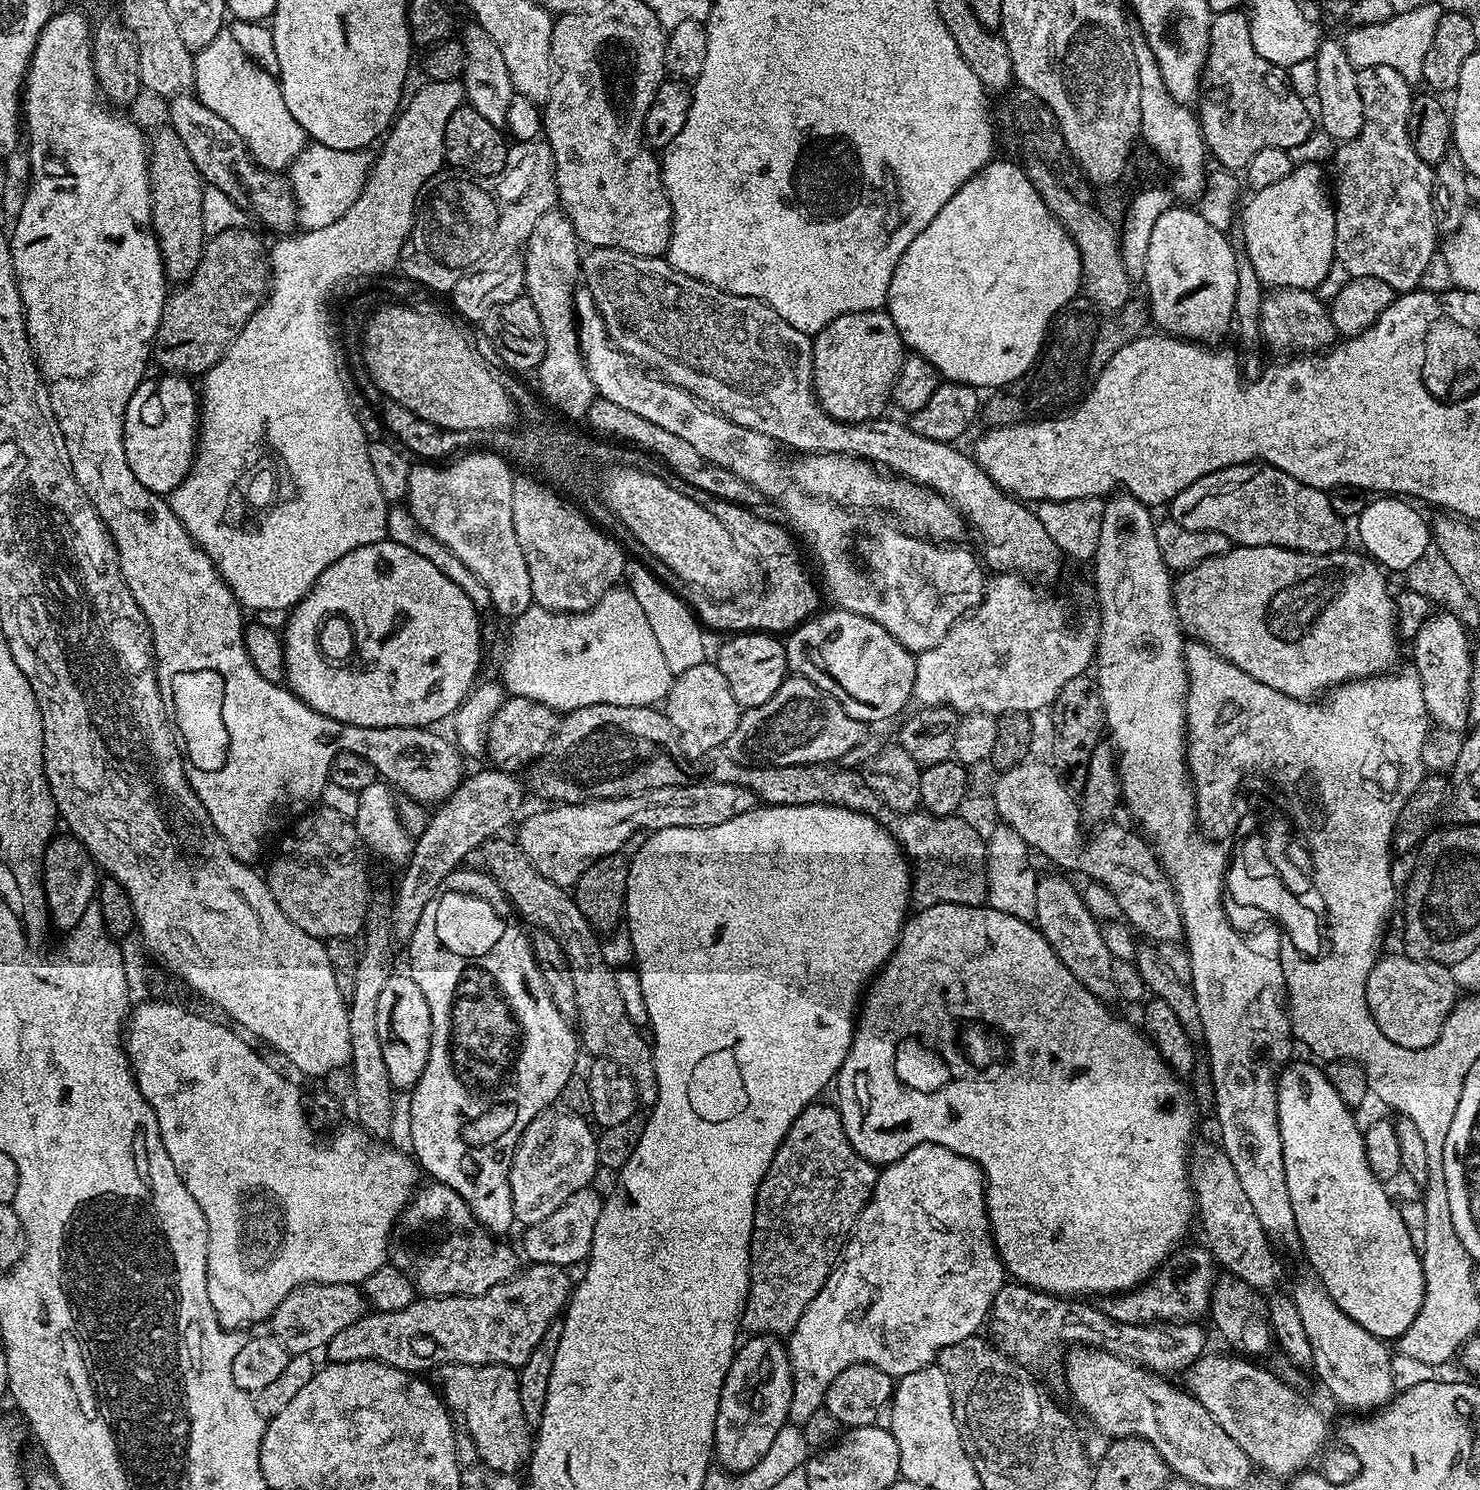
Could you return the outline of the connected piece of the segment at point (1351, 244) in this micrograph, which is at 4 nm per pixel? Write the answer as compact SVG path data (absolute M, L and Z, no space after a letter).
M1370 66L1369 68L1361 68L1357 71L1356 77L1358 78L1358 94L1362 98L1362 106L1364 107L1364 125L1353 140L1341 143L1334 152L1336 168L1340 171L1340 177L1336 180L1336 192L1334 188L1334 207L1336 210L1336 229L1334 230L1335 259L1341 266L1346 268L1351 277L1365 276L1366 278L1378 278L1382 282L1386 282L1386 286L1390 286L1393 293L1403 294L1413 291L1419 285L1416 283L1423 278L1424 271L1427 270L1428 263L1432 260L1432 255L1435 252L1437 255L1438 252L1438 240L1436 244L1438 231L1434 214L1431 210L1433 169L1426 162L1422 162L1422 158L1418 158L1418 154L1414 154L1414 146L1410 146L1408 119L1410 118L1410 102L1414 95L1413 85L1408 84L1406 78L1402 78L1402 74L1398 74L1398 70L1394 70L1394 66Z

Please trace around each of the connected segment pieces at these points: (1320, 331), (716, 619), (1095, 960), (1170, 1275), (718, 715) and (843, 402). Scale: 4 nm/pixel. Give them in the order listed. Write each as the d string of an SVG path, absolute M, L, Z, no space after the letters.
M1274 288L1265 295L1260 315L1263 343L1284 354L1320 354L1337 343L1338 333L1329 305L1306 288Z
M628 446L624 449L628 453L625 465L662 478L662 482L666 482L666 486L677 488L679 492L694 498L694 502L703 504L706 510L710 510L710 514L714 514L714 518L718 518L718 522L722 522L722 526L726 526L726 530L732 535L734 542L739 544L741 549L755 561L759 571L760 568L764 571L764 576L768 579L769 586L772 587L772 593L769 594L768 600L758 601L753 608L740 608L737 612L727 612L724 608L716 608L713 612L706 613L705 616L702 616L702 620L709 629L711 629L710 627L717 628L718 631L724 632L723 634L747 632L787 634L805 620L817 615L818 609L821 607L821 605L819 606L820 596L822 600L821 589L817 585L817 589L812 585L812 576L808 573L807 566L804 565L805 553L802 551L797 537L783 523L775 524L774 521L759 516L751 507L719 500L706 494L706 490L698 490L698 486L694 486L685 477L679 476L661 461L635 446Z
M1041 875L1036 881L1038 902L1034 923L1046 938L1046 942L1050 942L1054 954L1062 958L1066 970L1070 970L1070 974L1074 974L1074 978L1078 978L1078 982L1086 986L1086 990L1090 990L1090 994L1105 1002L1115 1001L1117 995L1114 990L1114 974L1110 971L1114 957L1110 950L1106 950L1101 925L1084 905L1081 889L1075 888L1067 880L1067 875L1056 875L1060 876Z
M1181 1247L1172 1253L1170 1265L1152 1273L1139 1288L1111 1297L1110 1315L1123 1324L1151 1324L1153 1322L1196 1322L1209 1311L1212 1285L1218 1279L1218 1268L1207 1247Z
M714 662L690 666L690 670L679 673L673 679L668 691L666 715L674 726L676 737L680 740L680 751L685 757L704 756L715 748L723 749L730 734L734 734L734 726L738 726L741 711L740 703L734 694L730 694L726 677Z
M887 311L851 312L834 318L834 322L815 333L812 342L812 386L816 390L816 401L826 414L843 424L864 424L867 420L881 419L885 415L884 407L889 407L894 378L898 378L905 355L902 338Z

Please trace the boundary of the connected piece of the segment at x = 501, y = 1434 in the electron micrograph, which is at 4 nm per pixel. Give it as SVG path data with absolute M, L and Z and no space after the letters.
M441 1364L435 1369L434 1375L439 1395L458 1420L460 1415L460 1420L464 1423L461 1424L463 1431L474 1442L485 1469L489 1473L516 1472L519 1468L521 1471L532 1455L534 1432L522 1414L522 1398L518 1398L517 1369L507 1368L505 1364Z

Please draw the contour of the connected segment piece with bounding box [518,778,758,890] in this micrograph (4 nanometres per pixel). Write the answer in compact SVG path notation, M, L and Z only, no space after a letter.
M708 778L701 784L685 782L678 786L651 788L612 800L589 800L586 804L548 806L545 812L523 817L518 843L530 862L559 888L571 889L594 861L623 849L626 838L636 832L651 834L663 828L709 828L757 807L758 799L746 786Z

